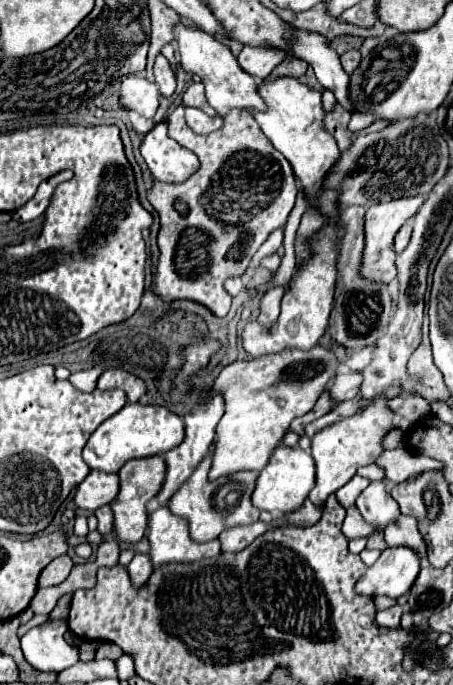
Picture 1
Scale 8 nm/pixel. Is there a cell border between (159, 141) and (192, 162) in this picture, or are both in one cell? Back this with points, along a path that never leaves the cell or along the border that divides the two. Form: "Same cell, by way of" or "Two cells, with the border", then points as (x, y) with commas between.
Same cell, by way of (164, 158)

